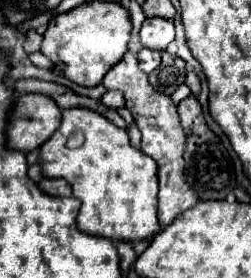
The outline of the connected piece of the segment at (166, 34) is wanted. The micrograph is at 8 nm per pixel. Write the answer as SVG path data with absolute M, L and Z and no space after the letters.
M150 17L142 23L140 41L148 49L164 51L174 41L174 23L164 17Z

